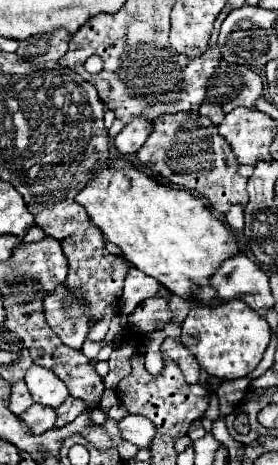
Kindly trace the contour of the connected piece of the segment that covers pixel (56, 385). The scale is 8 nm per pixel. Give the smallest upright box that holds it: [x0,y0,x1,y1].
[25,365,69,407]

